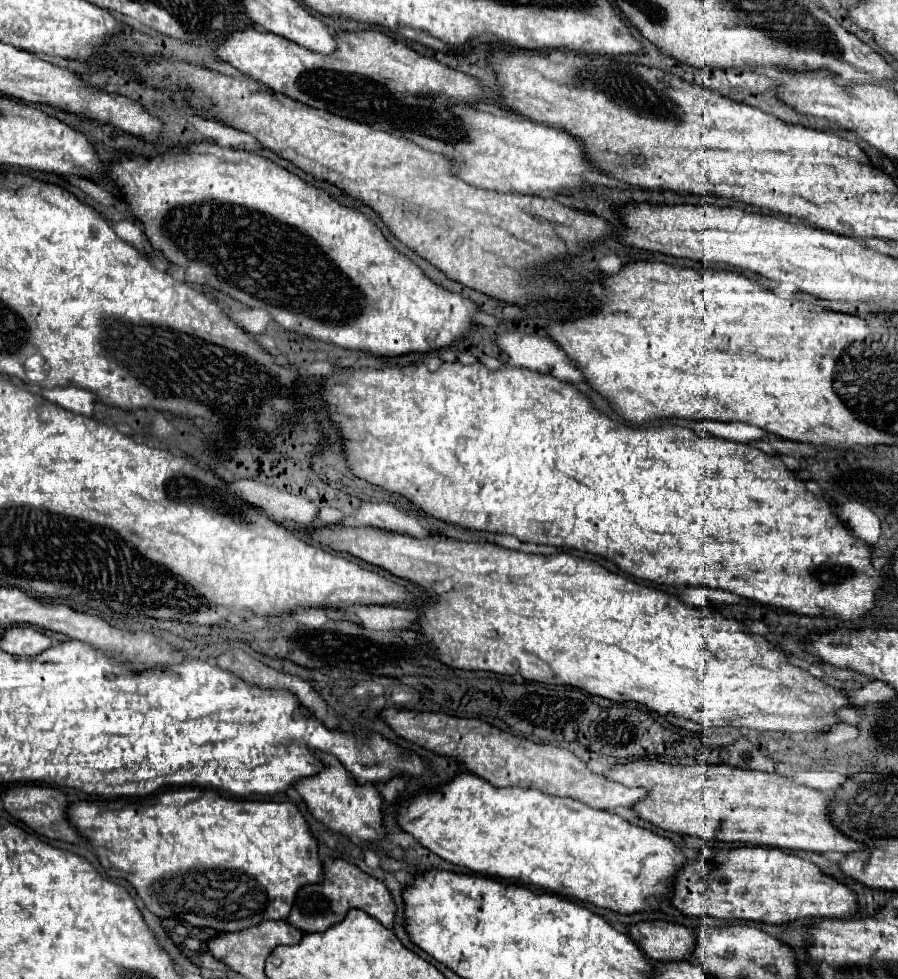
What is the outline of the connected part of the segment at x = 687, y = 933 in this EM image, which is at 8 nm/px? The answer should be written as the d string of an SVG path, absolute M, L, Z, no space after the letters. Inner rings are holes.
M665 920L641 922L629 928L629 936L641 946L649 960L691 960L697 944L697 932L681 924L669 924Z

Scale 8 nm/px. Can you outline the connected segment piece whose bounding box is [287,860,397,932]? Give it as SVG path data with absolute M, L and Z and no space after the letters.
M335 860L333 864L325 864L325 878L319 884L307 884L299 890L287 922L303 932L325 932L327 928L343 922L347 912L353 908L365 910L367 914L377 918L389 930L395 924L397 906L391 900L387 886L381 880L367 876L357 866L353 866L345 860Z

